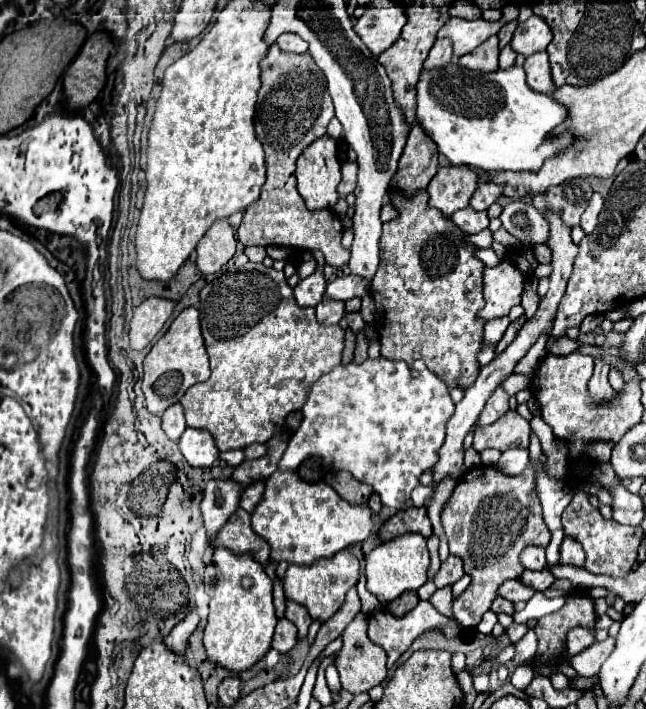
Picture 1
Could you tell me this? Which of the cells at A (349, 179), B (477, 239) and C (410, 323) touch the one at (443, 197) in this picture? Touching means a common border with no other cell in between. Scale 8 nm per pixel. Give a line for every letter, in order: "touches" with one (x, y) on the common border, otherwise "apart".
A: apart
B: apart
C: touches (435, 207)

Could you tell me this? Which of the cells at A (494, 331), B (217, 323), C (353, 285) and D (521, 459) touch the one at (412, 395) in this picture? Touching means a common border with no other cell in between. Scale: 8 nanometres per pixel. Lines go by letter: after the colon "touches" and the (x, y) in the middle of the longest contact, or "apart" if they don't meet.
A: apart
B: touches (316, 380)
C: apart
D: apart

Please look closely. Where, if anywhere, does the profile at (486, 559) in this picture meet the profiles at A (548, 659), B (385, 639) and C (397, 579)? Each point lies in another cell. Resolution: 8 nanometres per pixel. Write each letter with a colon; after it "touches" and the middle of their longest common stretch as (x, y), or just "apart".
A: apart
B: touches (458, 624)
C: apart

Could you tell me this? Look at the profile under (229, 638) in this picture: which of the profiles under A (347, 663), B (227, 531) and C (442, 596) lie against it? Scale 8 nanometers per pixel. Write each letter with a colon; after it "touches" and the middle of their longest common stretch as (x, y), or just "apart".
A: apart
B: touches (241, 553)
C: apart

